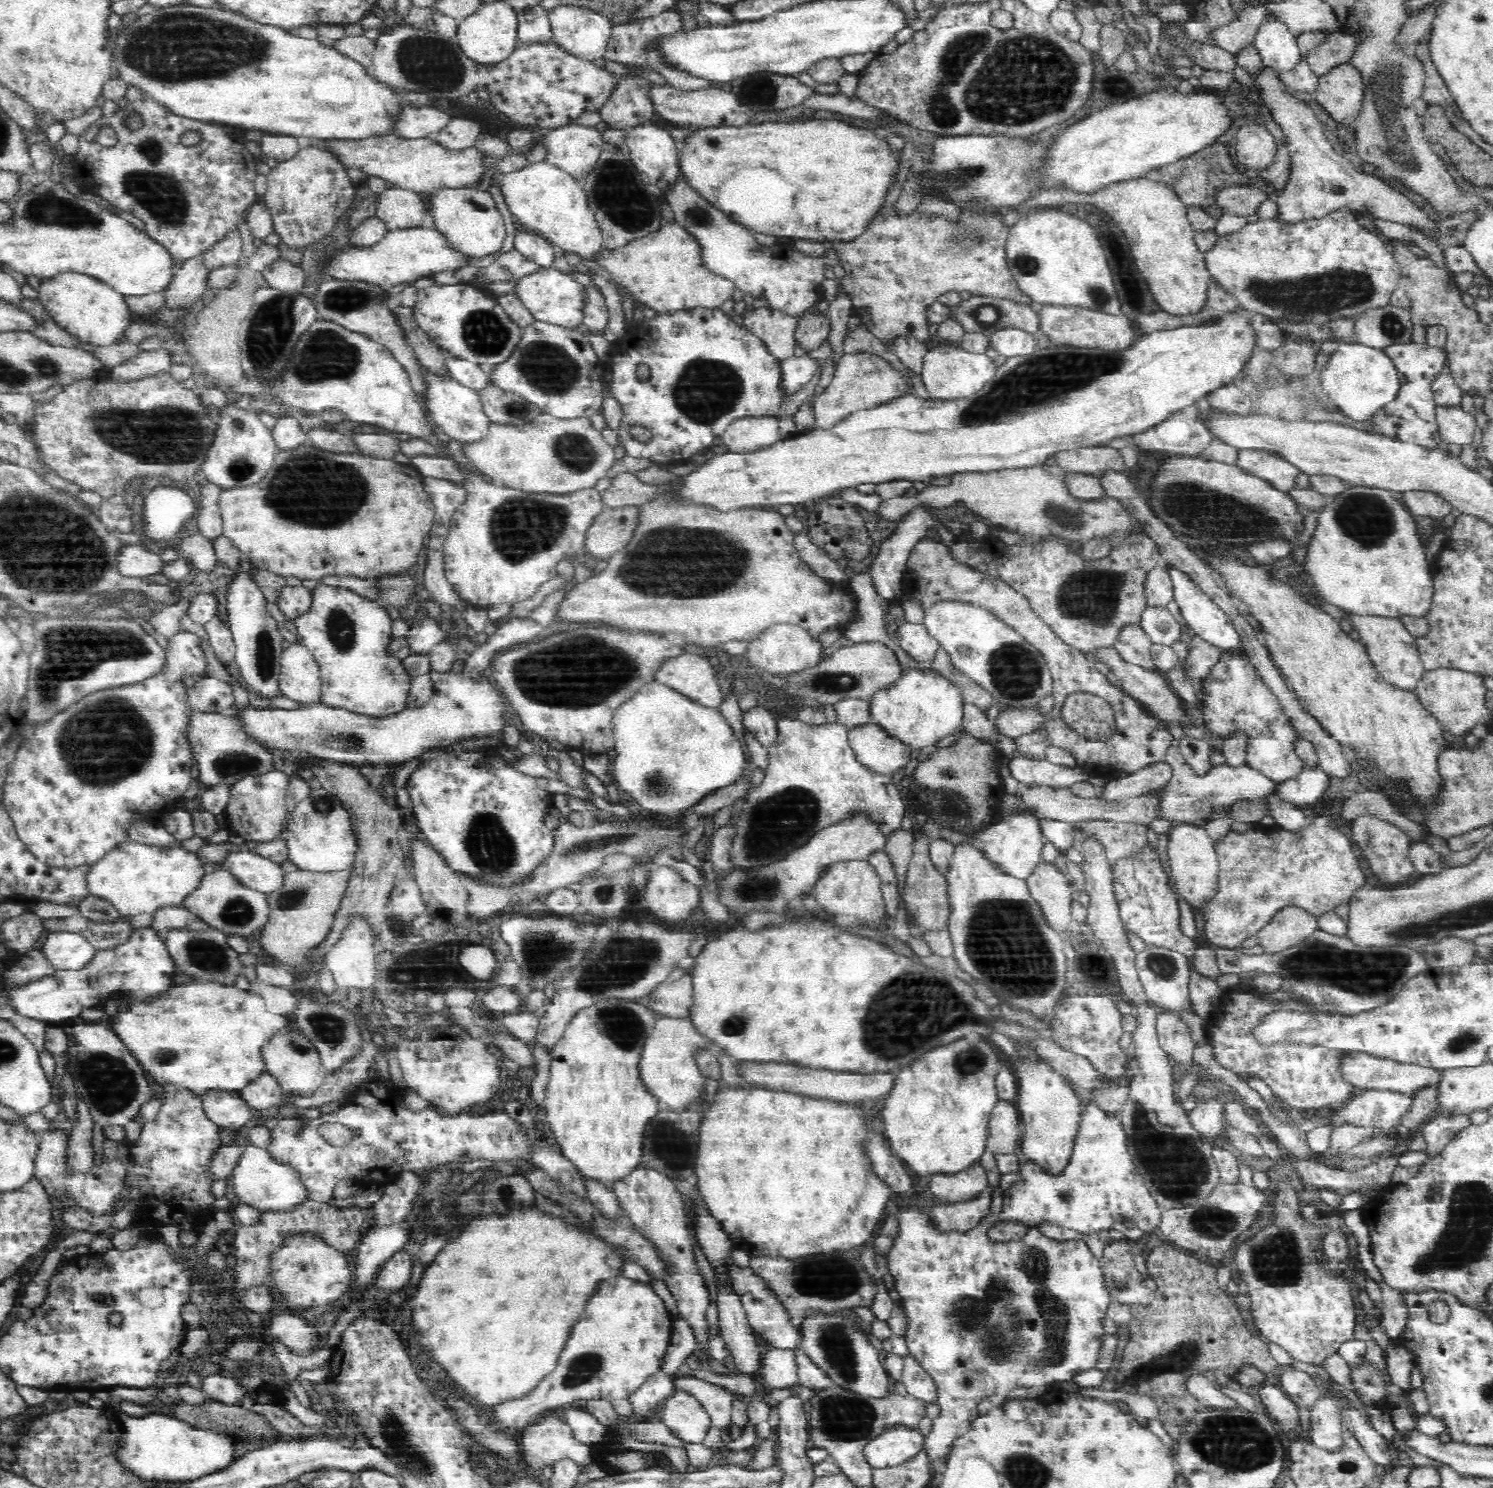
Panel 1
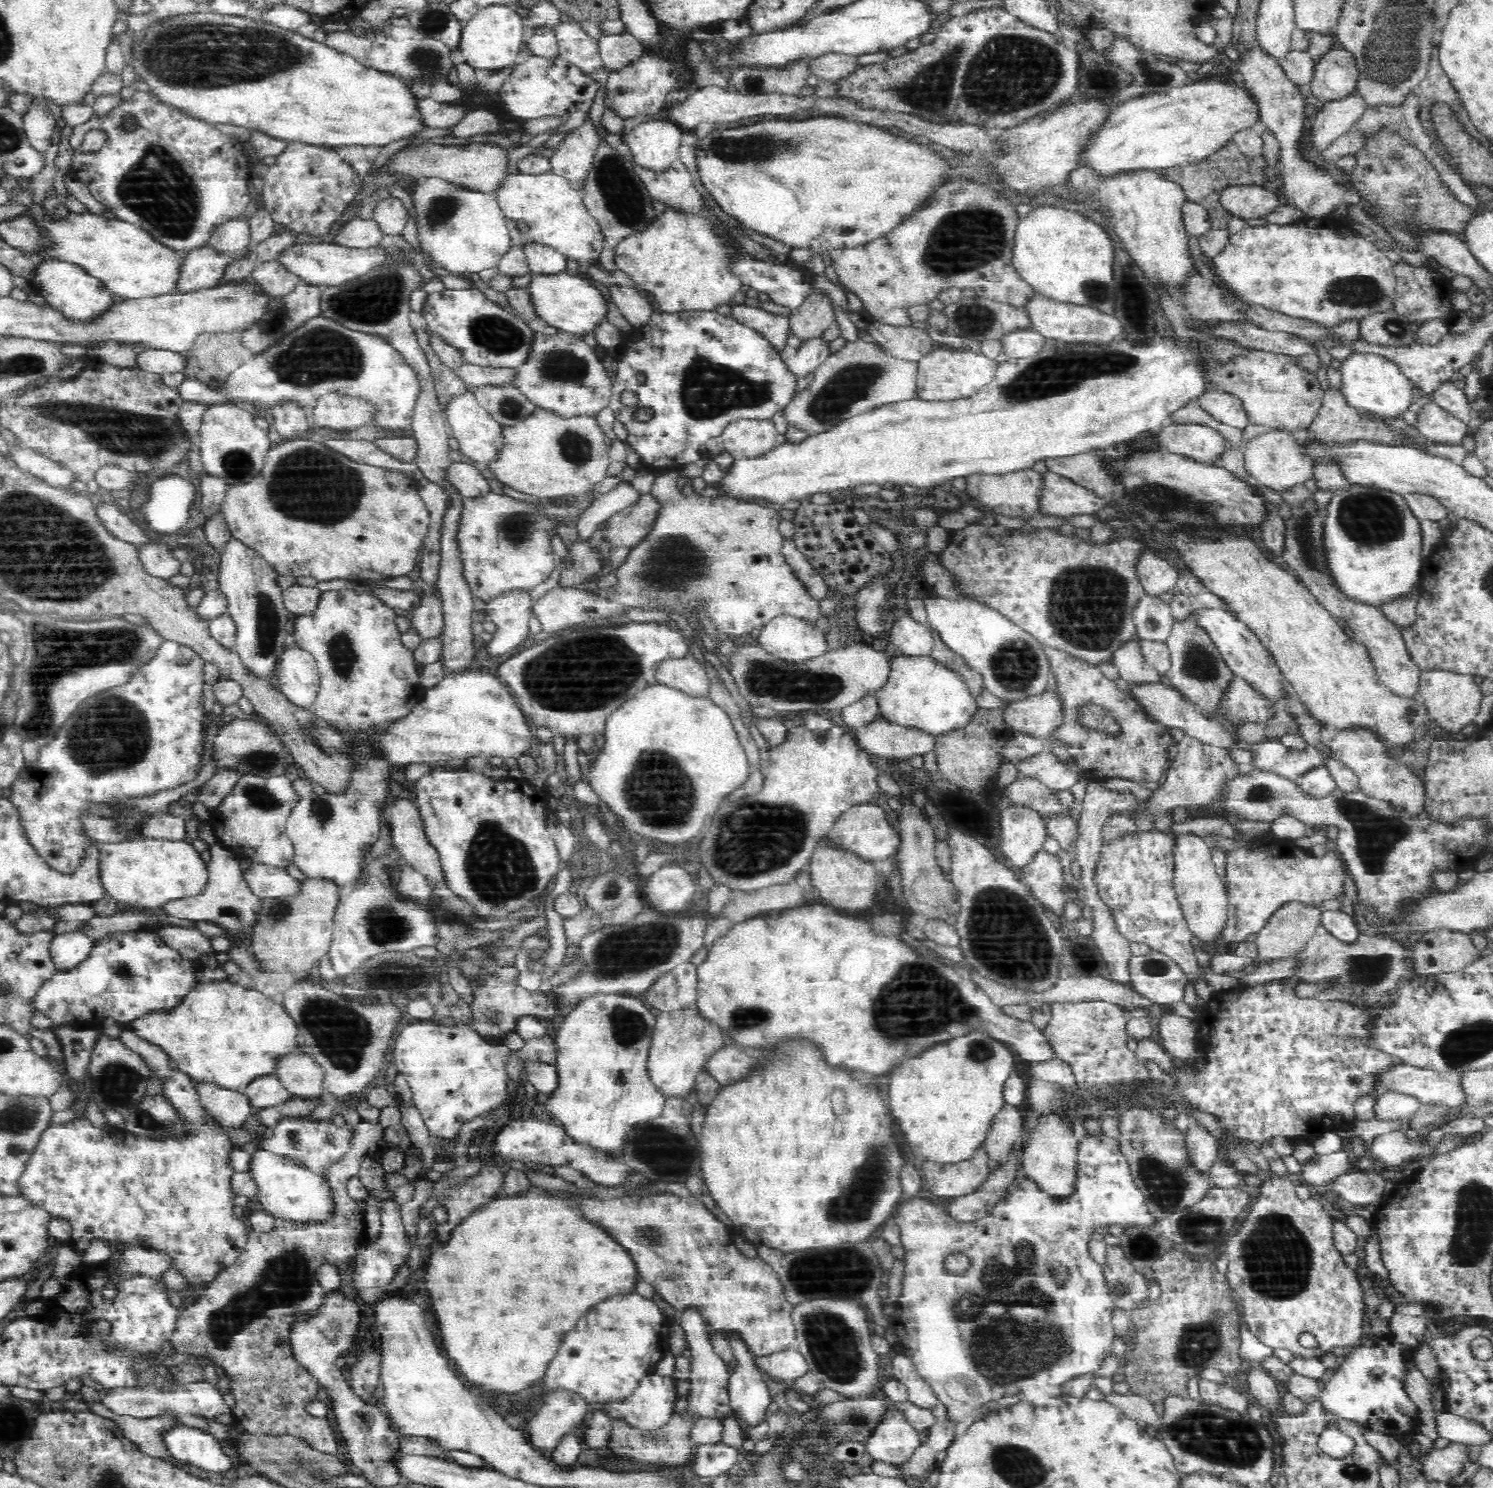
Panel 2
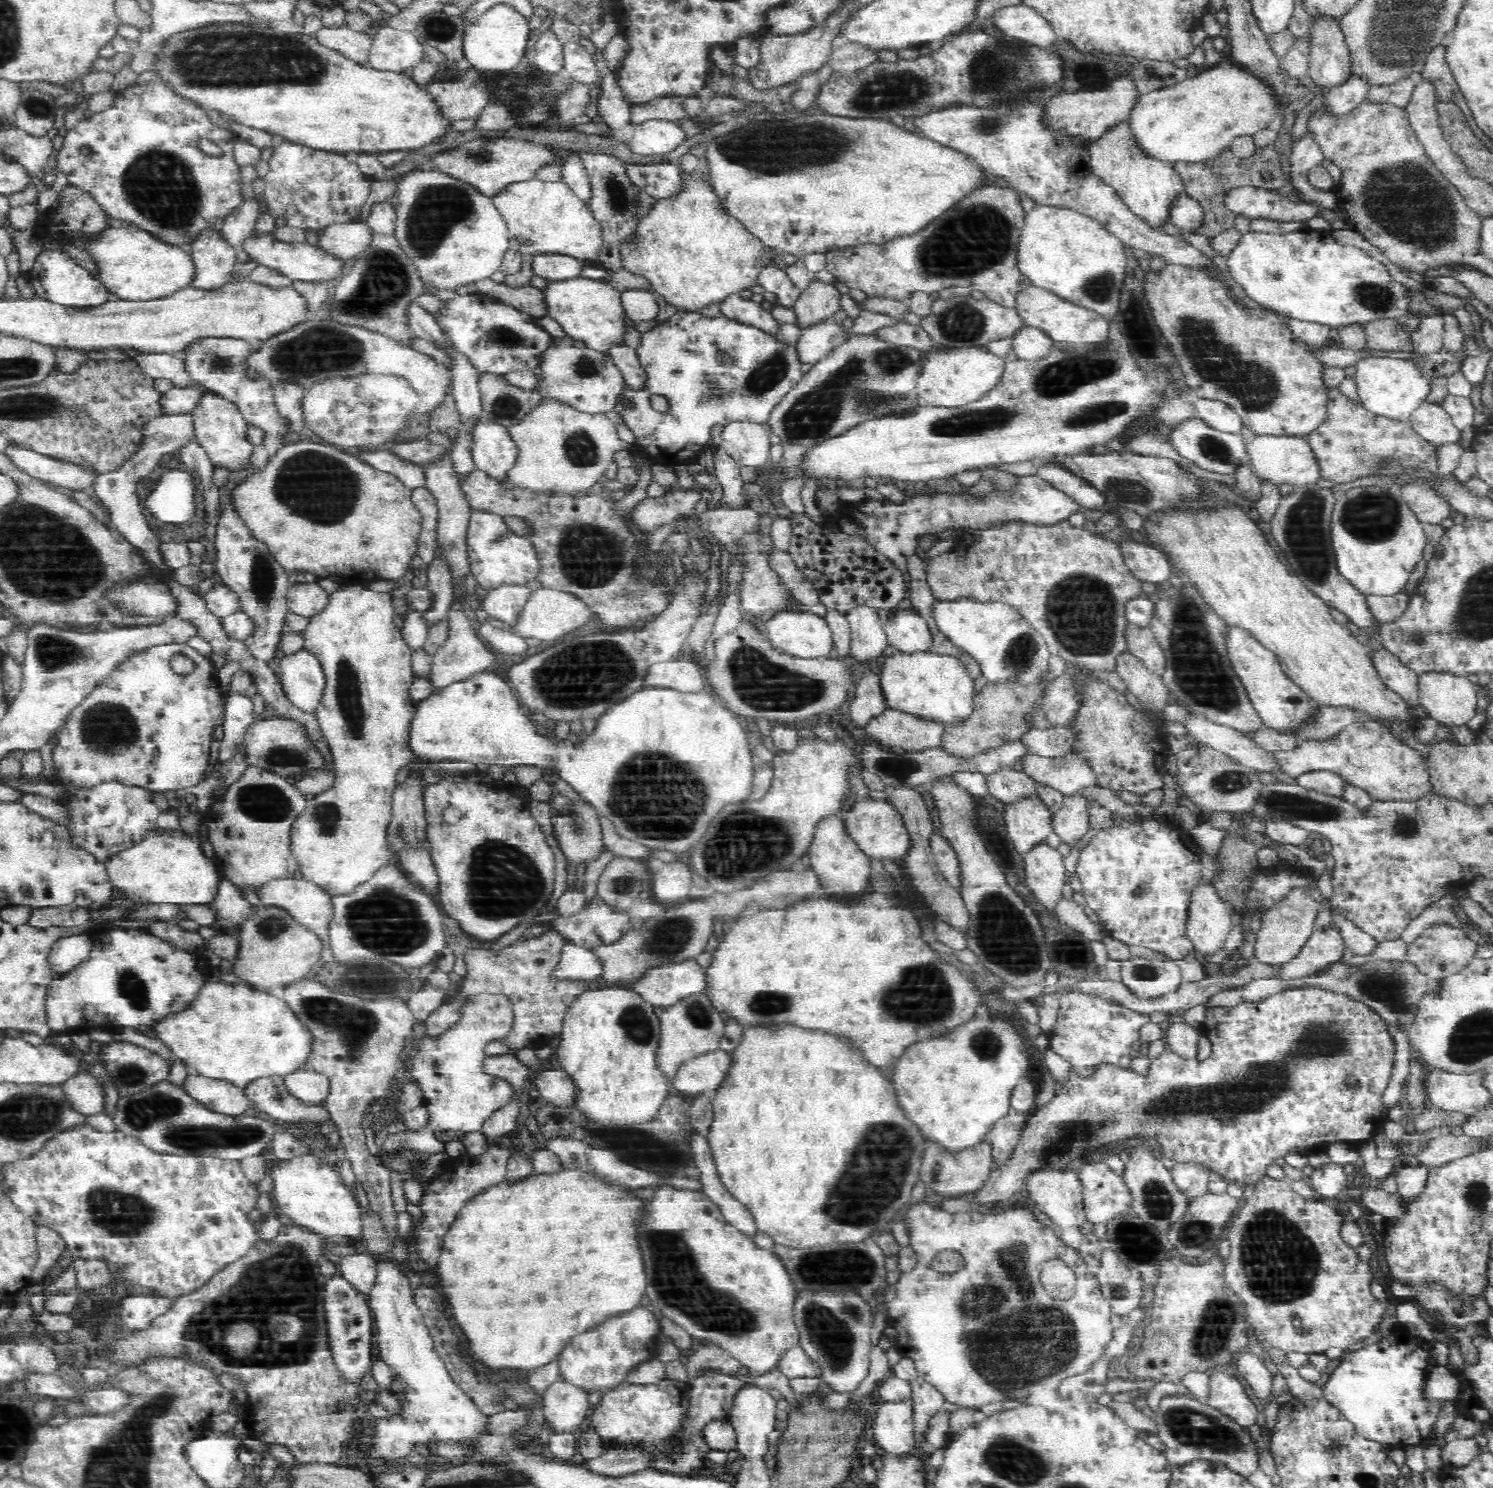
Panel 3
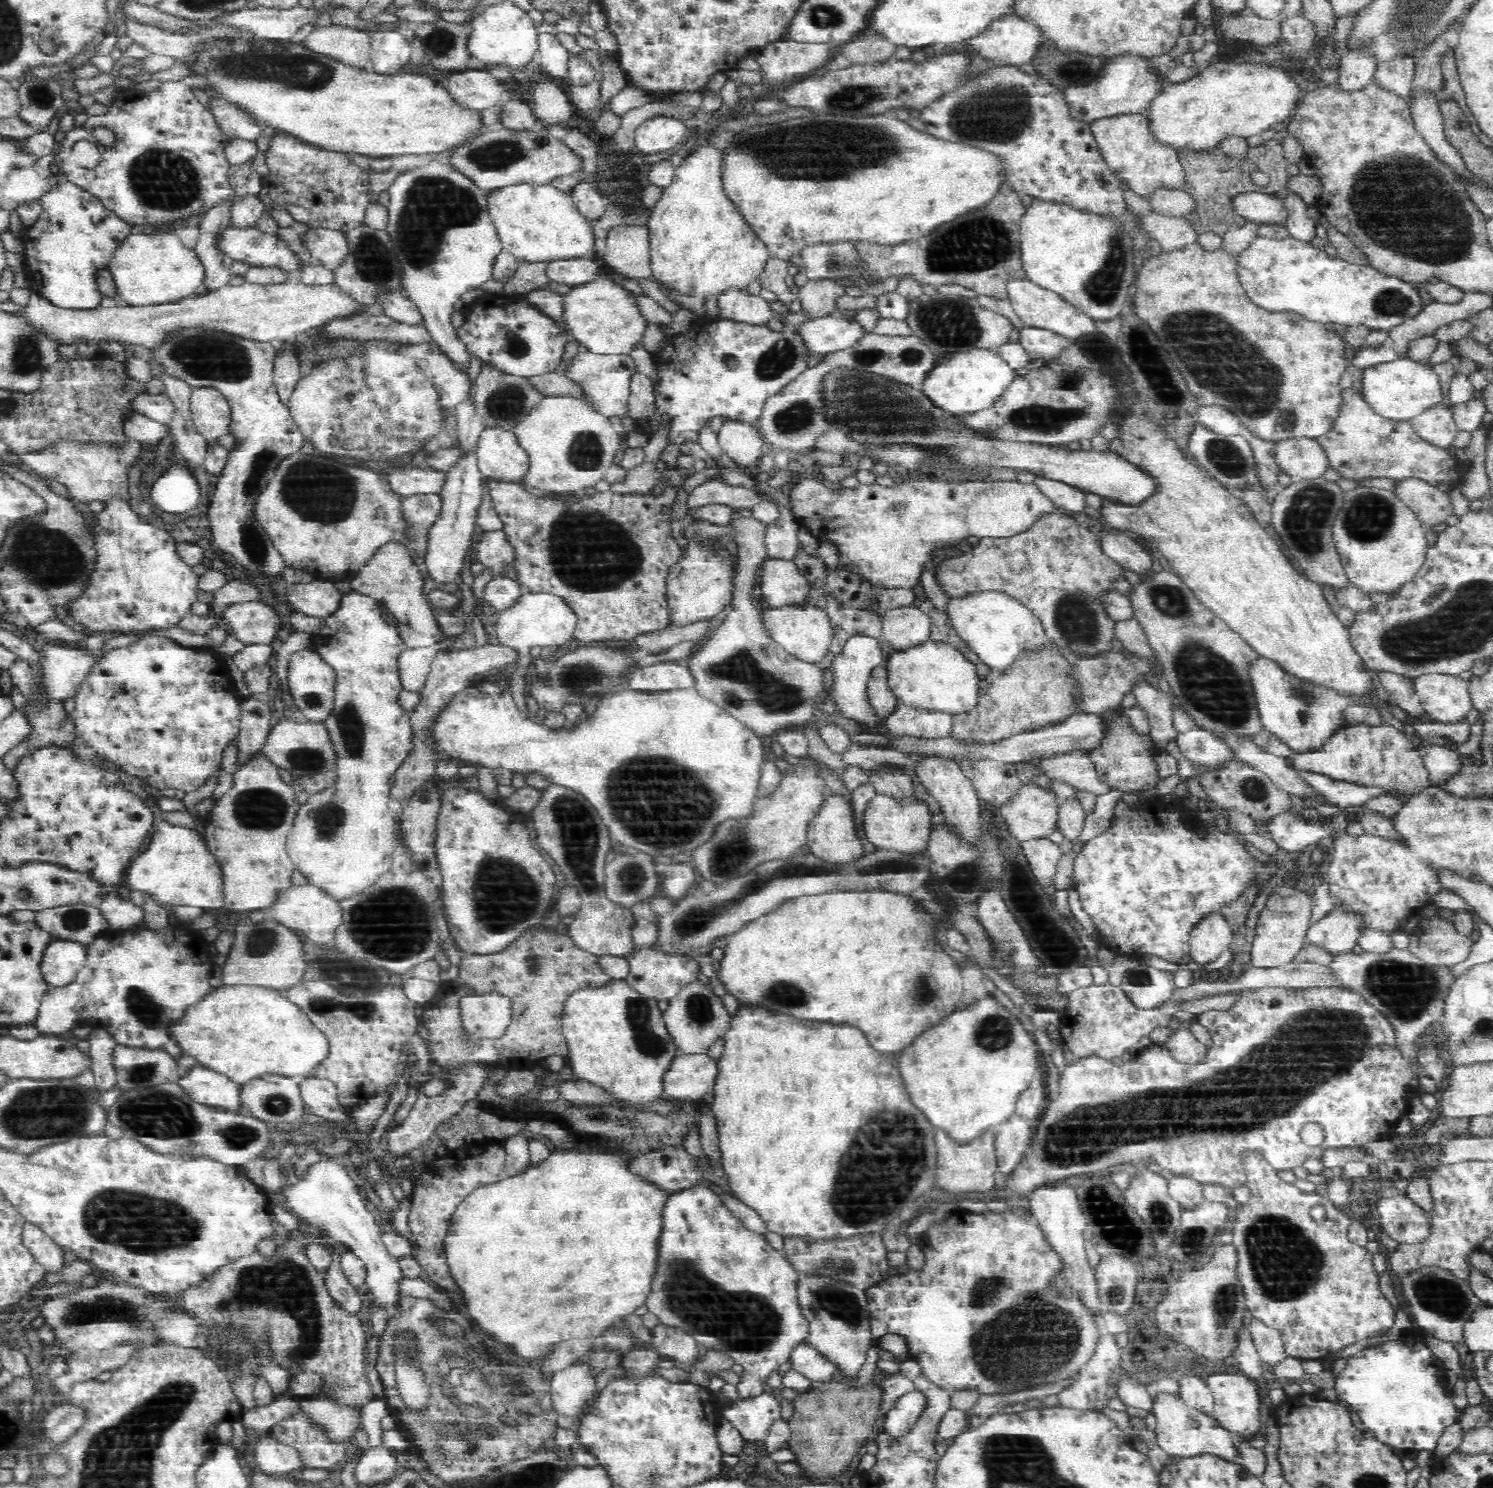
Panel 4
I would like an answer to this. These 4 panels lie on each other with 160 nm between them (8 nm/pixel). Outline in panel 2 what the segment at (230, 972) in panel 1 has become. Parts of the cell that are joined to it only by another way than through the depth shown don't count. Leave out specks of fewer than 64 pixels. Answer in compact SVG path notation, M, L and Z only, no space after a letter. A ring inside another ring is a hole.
M170 925L159 928L156 932L167 945L181 952L182 956L188 956L198 966L199 957L213 952L210 938L197 928Z

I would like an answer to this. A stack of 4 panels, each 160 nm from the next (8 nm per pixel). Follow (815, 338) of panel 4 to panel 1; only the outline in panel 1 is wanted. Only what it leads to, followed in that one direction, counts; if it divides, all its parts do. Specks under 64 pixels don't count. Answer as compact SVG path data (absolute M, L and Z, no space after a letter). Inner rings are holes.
M794 356L782 361L781 368L786 386L786 393L792 395L799 389L807 389L815 382L815 374L821 361L812 356Z

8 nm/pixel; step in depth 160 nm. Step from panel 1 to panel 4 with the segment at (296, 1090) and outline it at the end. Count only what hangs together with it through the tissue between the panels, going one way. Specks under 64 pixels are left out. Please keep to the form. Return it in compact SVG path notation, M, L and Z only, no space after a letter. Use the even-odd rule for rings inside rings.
M308 1077L301 1080L300 1090L307 1112L322 1117L328 1124L348 1122L334 1083L326 1079Z

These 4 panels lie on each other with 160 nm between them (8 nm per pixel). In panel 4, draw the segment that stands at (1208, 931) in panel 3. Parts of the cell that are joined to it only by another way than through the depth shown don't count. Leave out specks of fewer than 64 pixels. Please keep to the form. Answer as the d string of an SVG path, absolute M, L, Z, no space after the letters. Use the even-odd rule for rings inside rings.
M1222 914L1210 915L1191 932L1189 954L1196 964L1214 962L1233 943L1233 930Z

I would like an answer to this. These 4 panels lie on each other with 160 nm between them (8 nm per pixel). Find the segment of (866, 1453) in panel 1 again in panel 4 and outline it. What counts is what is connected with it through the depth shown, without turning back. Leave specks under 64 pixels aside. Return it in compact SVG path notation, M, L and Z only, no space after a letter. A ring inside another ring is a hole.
M917 1388L902 1394L894 1407L885 1414L885 1430L892 1436L906 1434L915 1422L918 1422L923 1410L927 1407L927 1396Z

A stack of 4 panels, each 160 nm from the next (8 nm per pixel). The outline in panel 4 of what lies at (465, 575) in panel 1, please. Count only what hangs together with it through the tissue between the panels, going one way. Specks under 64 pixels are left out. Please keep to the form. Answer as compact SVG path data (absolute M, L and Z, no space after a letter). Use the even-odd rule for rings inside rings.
M485 531L477 536L474 557L489 567L492 575L503 574L503 566L511 565L510 543L502 531Z

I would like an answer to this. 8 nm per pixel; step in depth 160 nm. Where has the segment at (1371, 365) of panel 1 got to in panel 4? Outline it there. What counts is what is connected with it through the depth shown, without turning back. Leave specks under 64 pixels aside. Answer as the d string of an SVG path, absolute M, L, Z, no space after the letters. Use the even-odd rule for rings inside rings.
M1402 358L1363 369L1363 396L1371 408L1392 421L1410 421L1422 412L1435 408L1444 399L1438 374L1431 367Z

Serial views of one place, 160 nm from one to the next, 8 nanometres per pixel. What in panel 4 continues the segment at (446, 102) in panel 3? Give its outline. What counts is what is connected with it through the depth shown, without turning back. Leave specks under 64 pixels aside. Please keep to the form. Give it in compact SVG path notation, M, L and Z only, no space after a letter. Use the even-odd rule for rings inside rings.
M466 68L461 72L452 72L443 85L460 104L480 111L497 105L506 92L500 80L496 80L490 72L484 72L484 69Z

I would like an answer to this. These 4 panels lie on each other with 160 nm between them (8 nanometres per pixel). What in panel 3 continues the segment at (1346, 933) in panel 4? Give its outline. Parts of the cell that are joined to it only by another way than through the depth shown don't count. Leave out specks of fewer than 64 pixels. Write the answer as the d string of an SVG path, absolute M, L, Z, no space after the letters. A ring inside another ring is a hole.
M1332 920L1326 926L1315 926L1298 956L1282 965L1282 979L1306 977L1322 971L1328 964L1339 960L1346 950L1339 924Z

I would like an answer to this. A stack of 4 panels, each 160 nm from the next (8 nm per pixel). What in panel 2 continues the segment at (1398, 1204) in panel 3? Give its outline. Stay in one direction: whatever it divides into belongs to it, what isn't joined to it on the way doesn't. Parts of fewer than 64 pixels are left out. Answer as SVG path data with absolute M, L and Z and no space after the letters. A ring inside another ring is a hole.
M1358 1170L1336 1179L1330 1188L1334 1194L1338 1194L1338 1198L1346 1199L1354 1205L1367 1205L1385 1200L1384 1186L1384 1177L1375 1171Z

